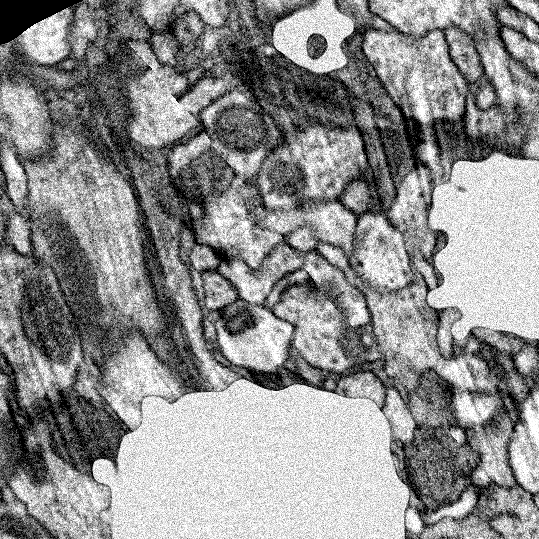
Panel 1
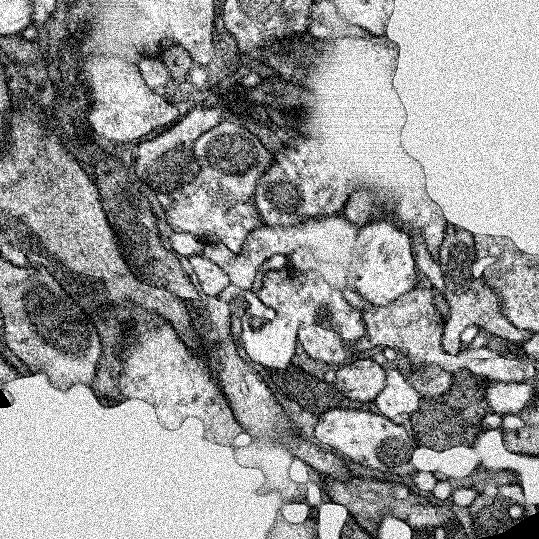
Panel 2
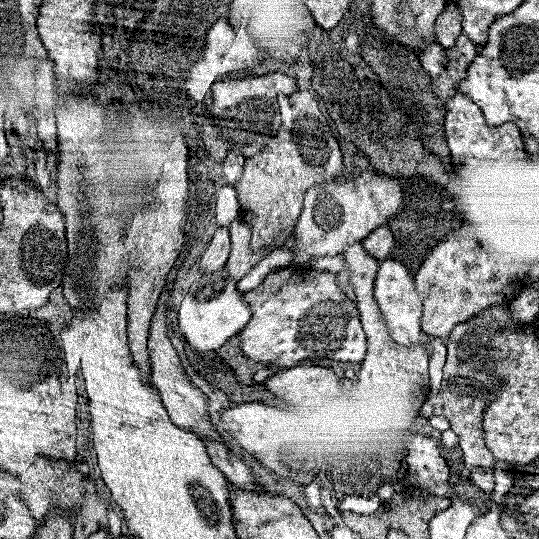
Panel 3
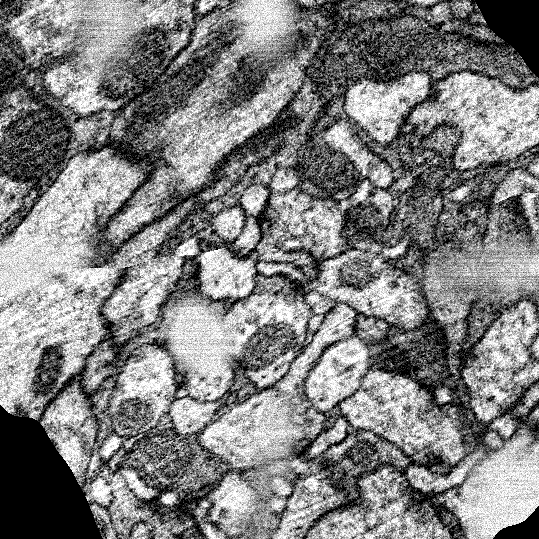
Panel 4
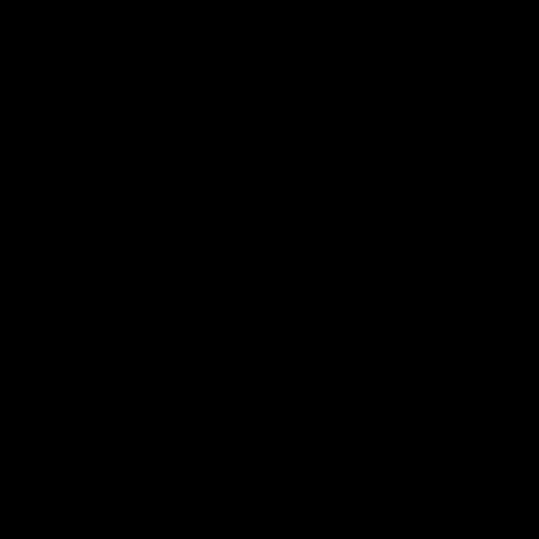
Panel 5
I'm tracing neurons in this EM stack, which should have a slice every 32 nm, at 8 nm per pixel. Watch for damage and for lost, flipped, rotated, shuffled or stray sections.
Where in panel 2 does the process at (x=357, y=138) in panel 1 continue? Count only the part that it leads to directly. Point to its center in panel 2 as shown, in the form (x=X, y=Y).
(x=313, y=176)

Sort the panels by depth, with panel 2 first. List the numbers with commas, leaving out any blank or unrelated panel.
2, 1, 4, 3

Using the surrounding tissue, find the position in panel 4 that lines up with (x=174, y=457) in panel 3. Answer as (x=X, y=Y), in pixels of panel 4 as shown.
(x=63, y=326)

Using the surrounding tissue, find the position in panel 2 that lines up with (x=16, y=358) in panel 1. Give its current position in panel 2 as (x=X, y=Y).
(x=31, y=359)

